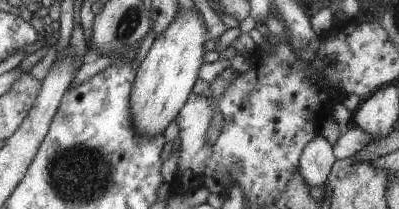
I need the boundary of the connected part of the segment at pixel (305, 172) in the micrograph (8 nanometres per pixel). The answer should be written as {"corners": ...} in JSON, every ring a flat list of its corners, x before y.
{"corners":[[318,132,309,143,306,143,304,153,300,156,300,166,297,171,305,180,308,188,325,187,329,170,334,161,331,145]]}

